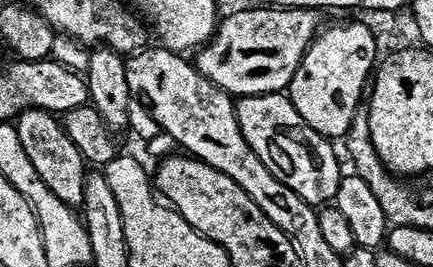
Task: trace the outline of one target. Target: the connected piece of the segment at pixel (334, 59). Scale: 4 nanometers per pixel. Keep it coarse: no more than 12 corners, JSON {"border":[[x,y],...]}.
{"border":[[352,20],[321,29],[286,93],[329,140],[353,129],[377,62]]}

